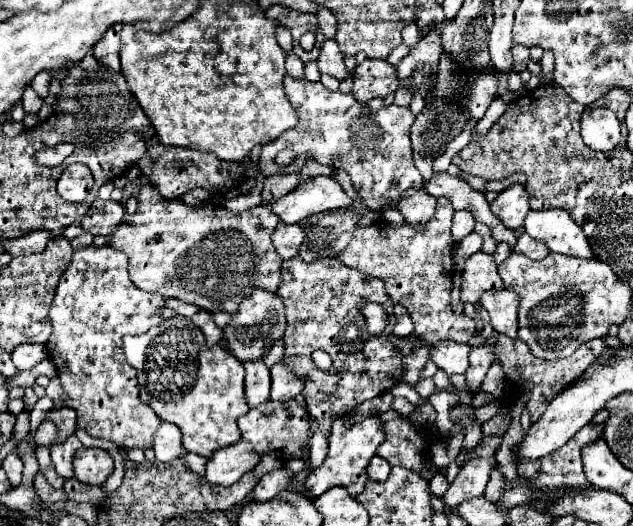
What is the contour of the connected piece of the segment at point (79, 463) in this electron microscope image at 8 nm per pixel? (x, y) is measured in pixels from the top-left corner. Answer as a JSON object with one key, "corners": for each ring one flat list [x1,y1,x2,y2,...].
{"corners":[[80,448,76,452,76,458,74,458,74,478,76,480,84,484,100,486,106,482,112,470,114,470,114,462,106,450]]}

